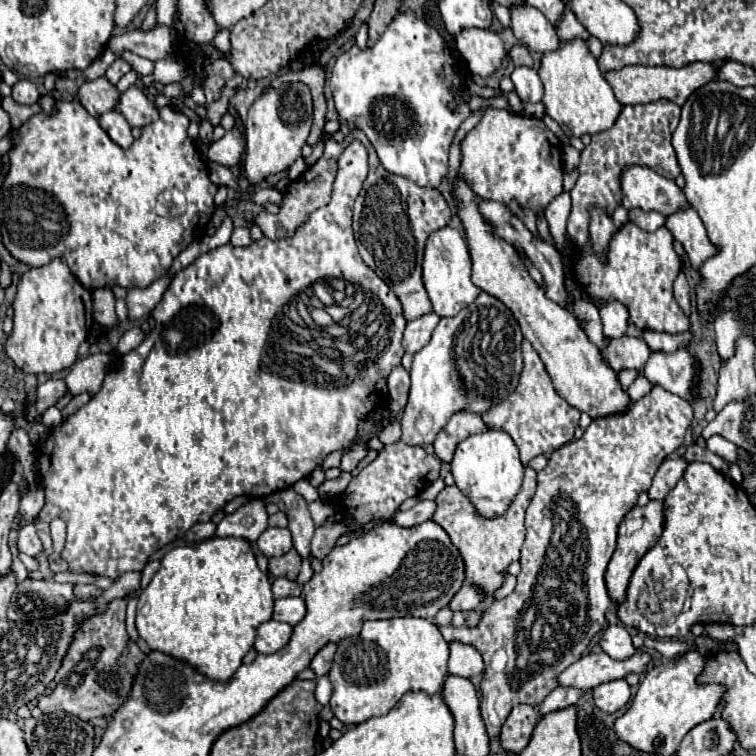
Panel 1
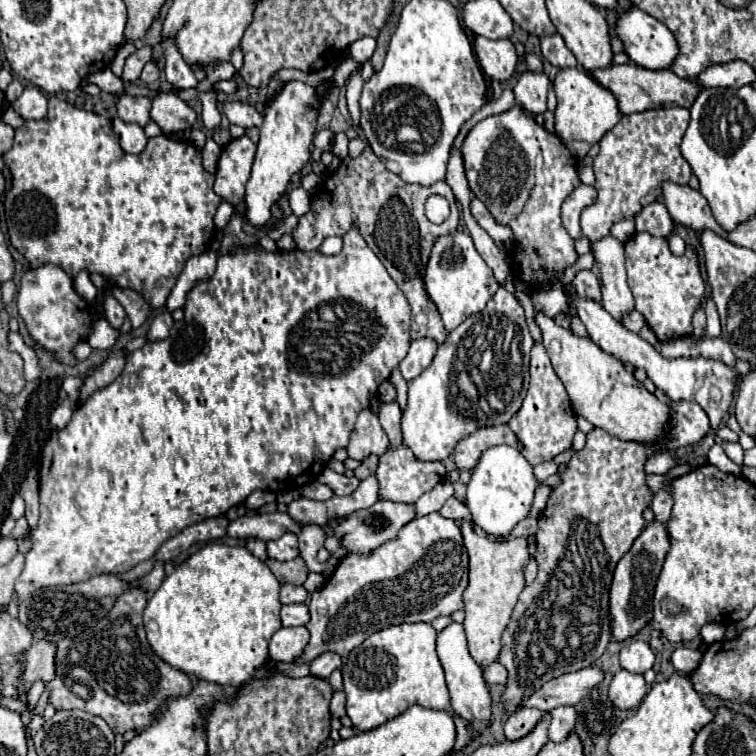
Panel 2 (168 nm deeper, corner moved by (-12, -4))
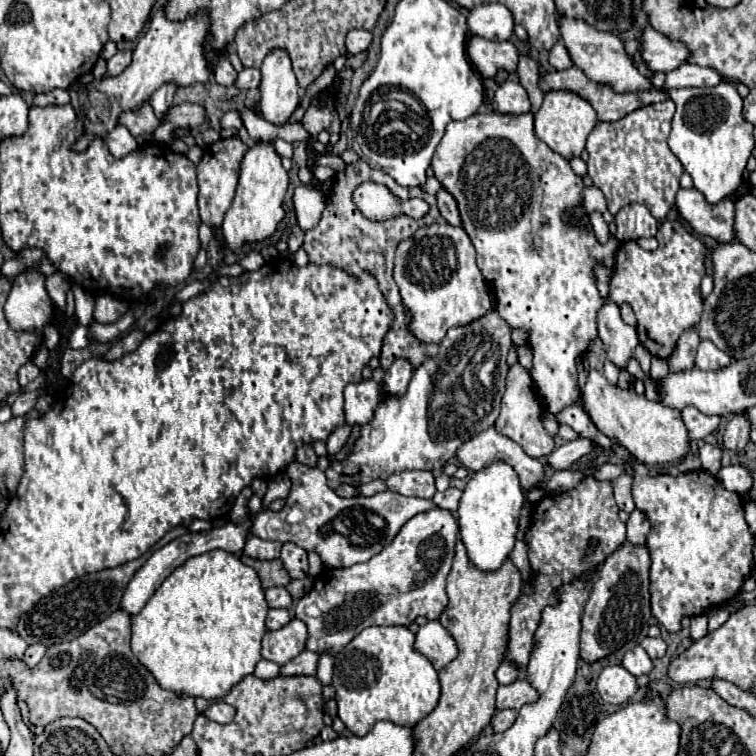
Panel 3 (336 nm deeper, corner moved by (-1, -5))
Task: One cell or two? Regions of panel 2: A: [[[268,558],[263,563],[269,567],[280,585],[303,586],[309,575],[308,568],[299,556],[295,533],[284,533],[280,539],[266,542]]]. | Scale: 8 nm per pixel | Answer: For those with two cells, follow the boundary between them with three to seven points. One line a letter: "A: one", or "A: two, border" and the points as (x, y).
A: two, border (299, 556), (282, 561), (268, 558)

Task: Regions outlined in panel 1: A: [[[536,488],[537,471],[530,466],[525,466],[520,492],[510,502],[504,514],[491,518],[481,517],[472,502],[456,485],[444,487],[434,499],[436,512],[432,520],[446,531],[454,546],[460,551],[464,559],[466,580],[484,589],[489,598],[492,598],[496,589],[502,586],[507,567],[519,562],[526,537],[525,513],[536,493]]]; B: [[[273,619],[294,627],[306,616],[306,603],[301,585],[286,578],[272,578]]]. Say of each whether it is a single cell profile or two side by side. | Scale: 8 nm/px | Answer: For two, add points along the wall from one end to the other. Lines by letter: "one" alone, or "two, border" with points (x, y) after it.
A: one
B: two, border (301, 595), (282, 596), (274, 600)

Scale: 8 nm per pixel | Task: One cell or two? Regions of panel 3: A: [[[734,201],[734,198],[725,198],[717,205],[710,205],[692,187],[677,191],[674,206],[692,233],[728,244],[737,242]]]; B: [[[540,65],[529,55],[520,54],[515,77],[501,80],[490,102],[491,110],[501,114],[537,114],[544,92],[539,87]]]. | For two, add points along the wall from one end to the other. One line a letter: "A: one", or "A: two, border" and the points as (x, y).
A: one
B: two, border (516, 77), (516, 80), (526, 91), (530, 103), (530, 112)

